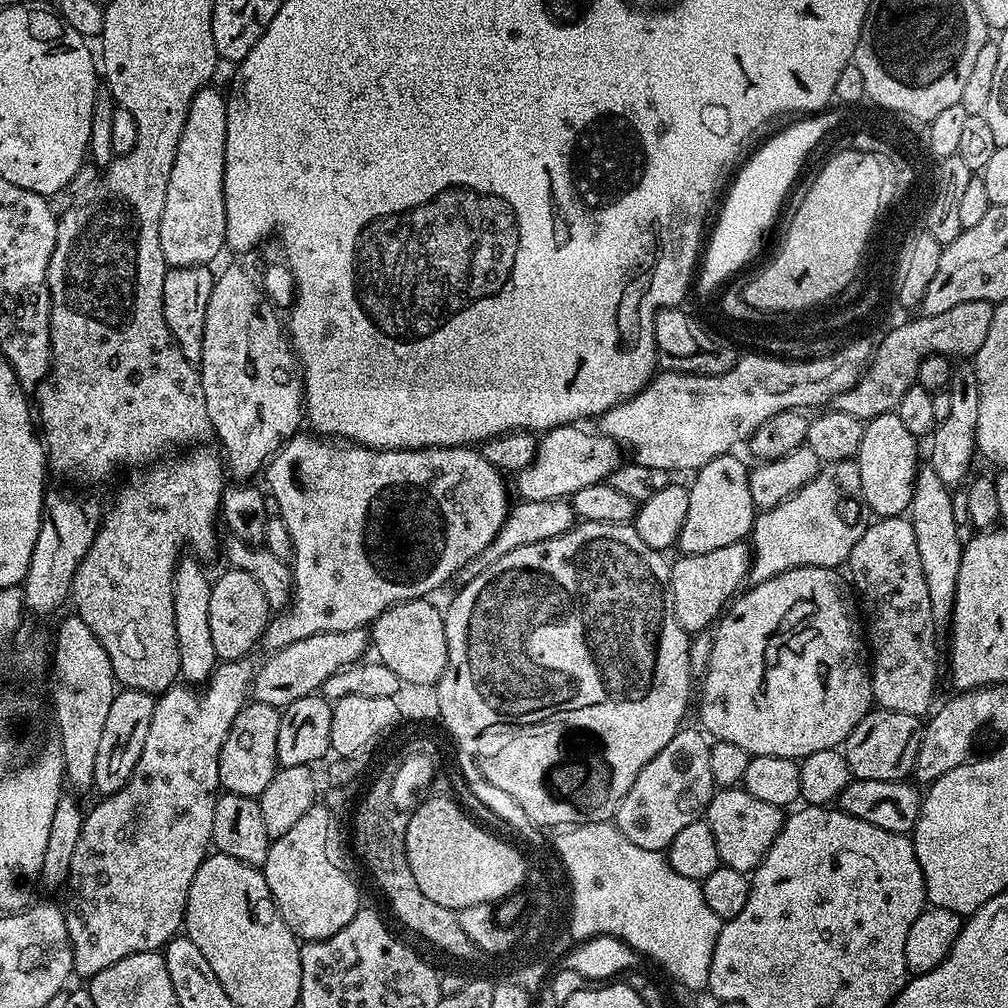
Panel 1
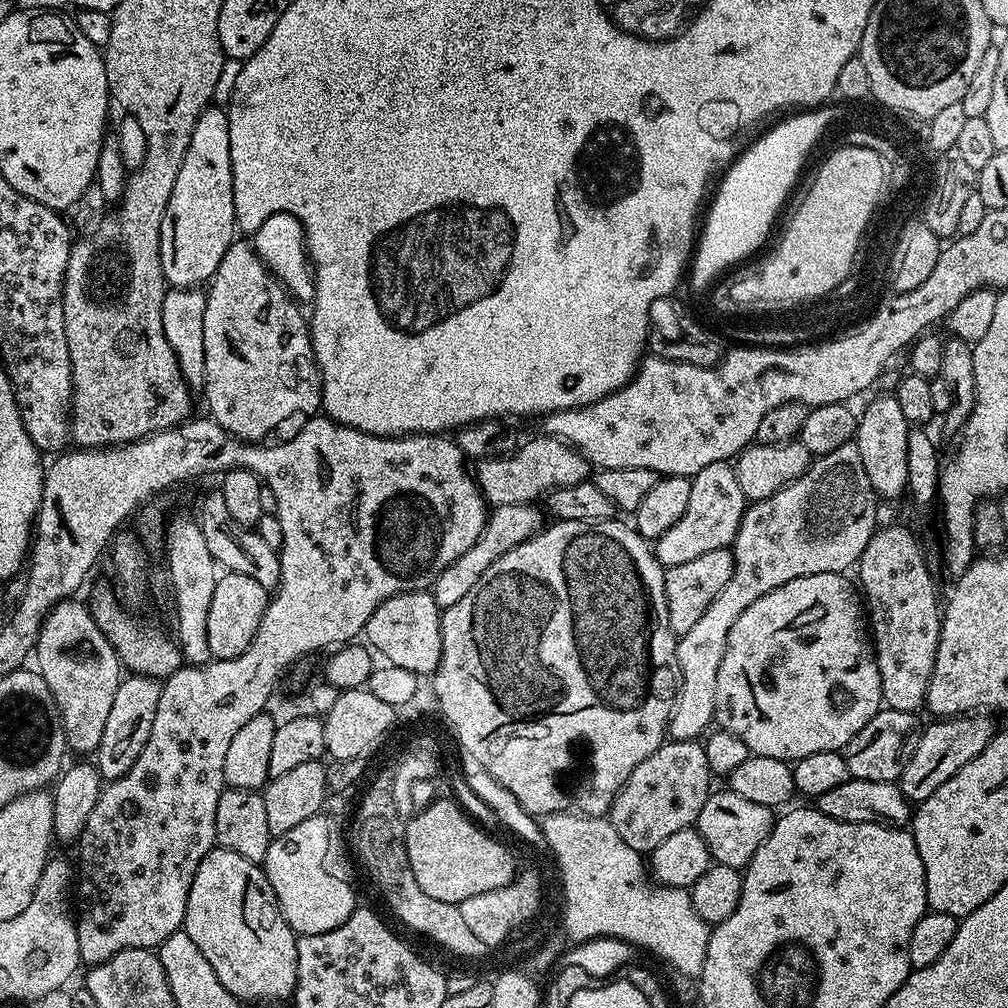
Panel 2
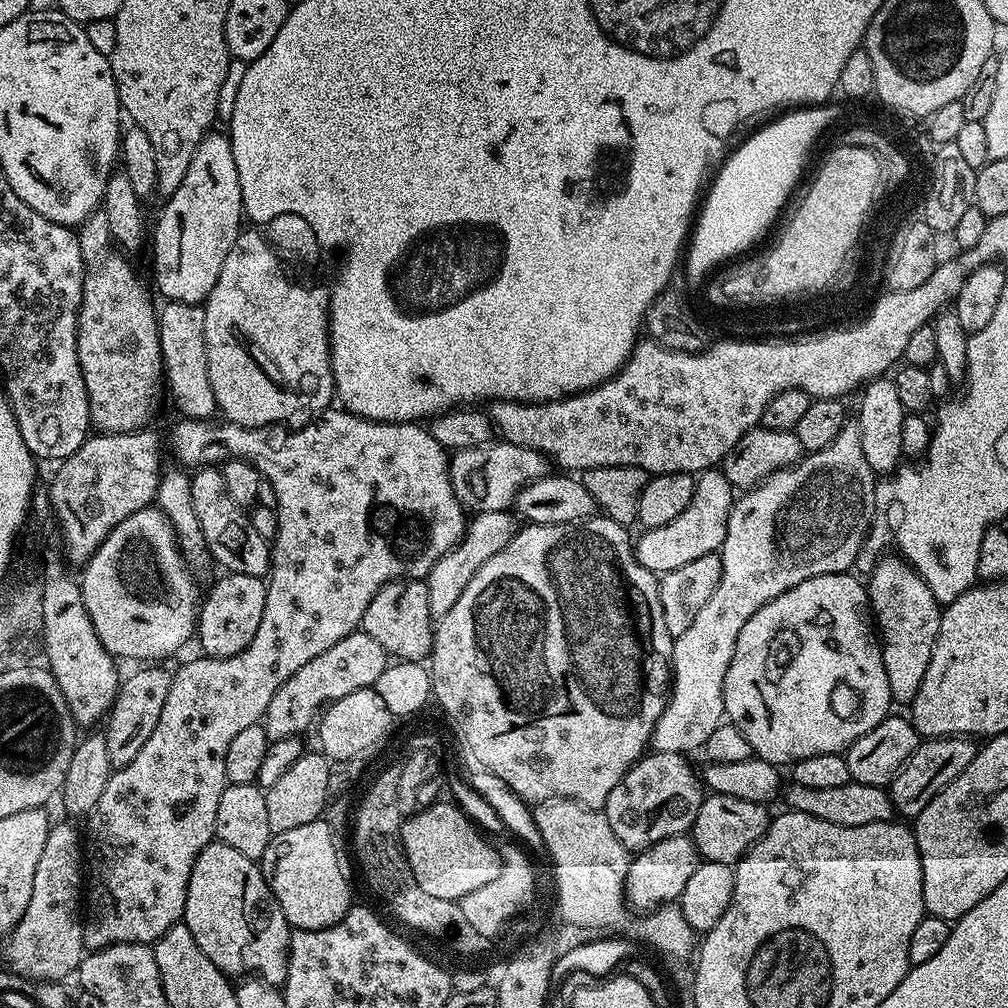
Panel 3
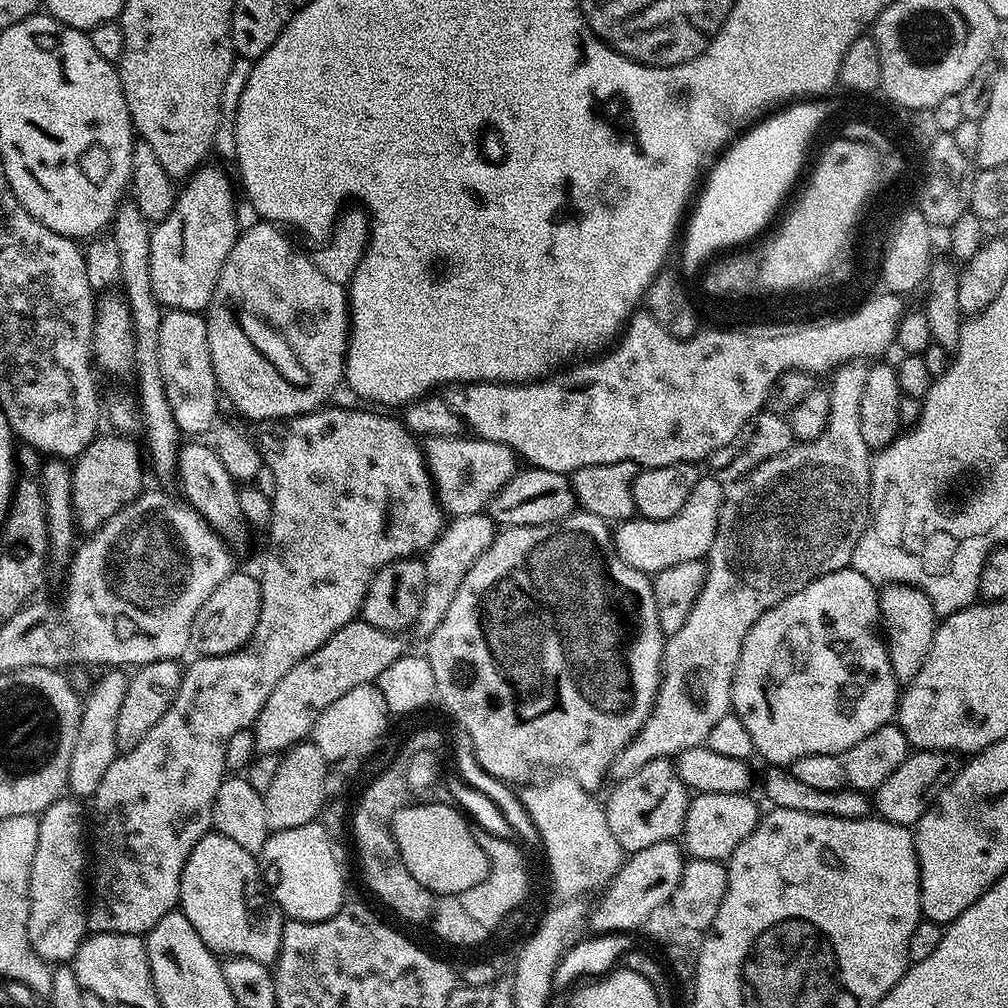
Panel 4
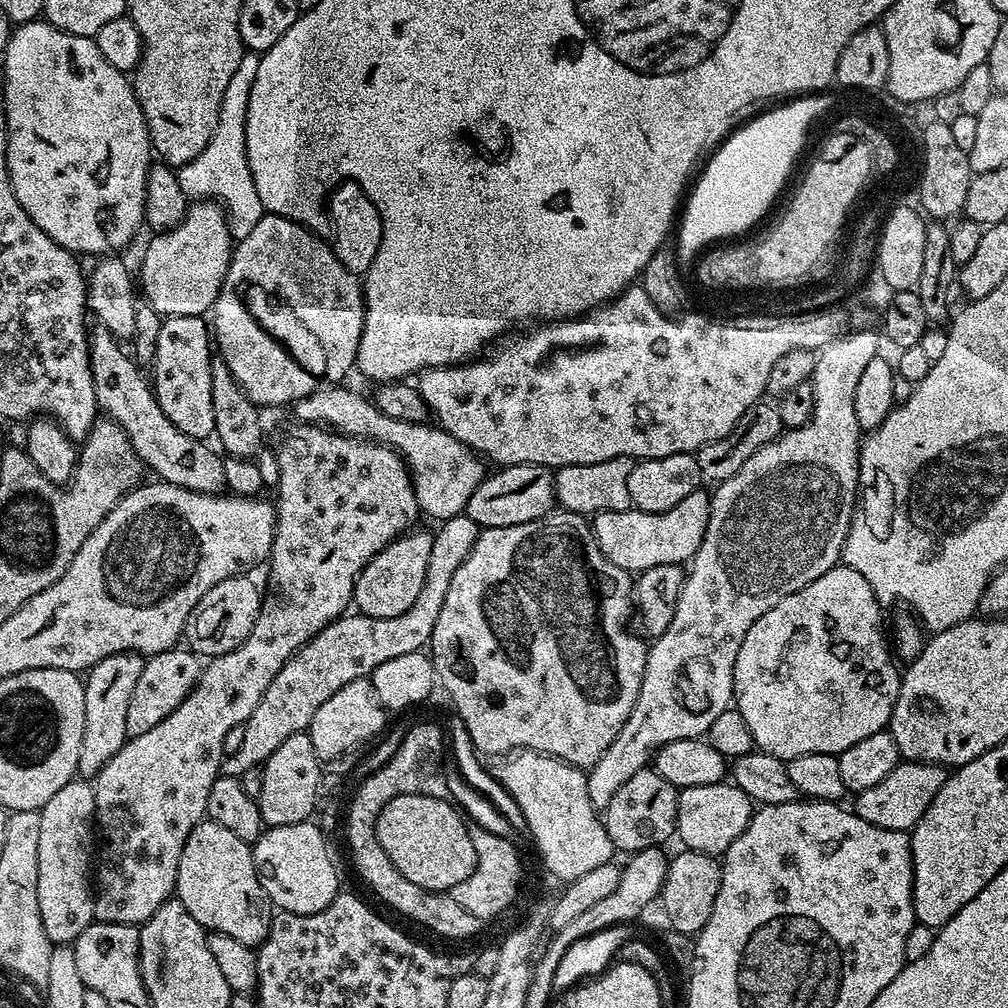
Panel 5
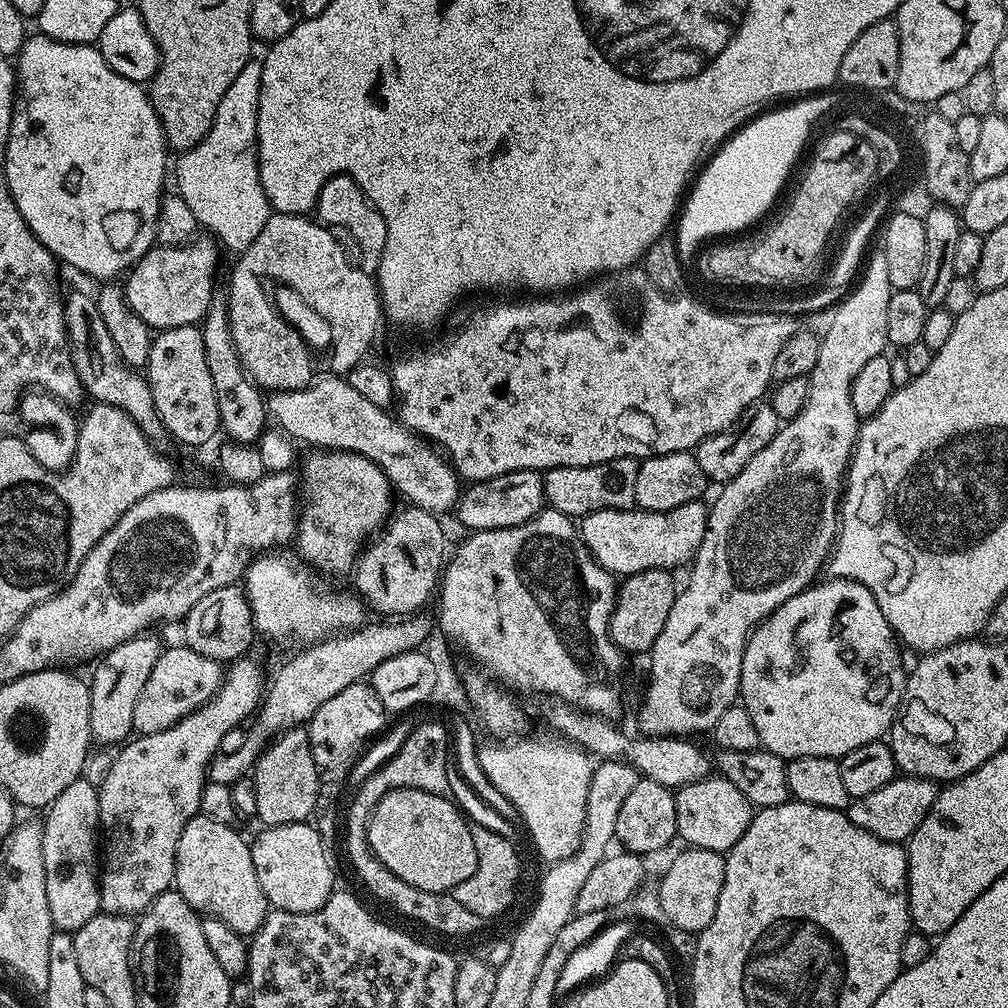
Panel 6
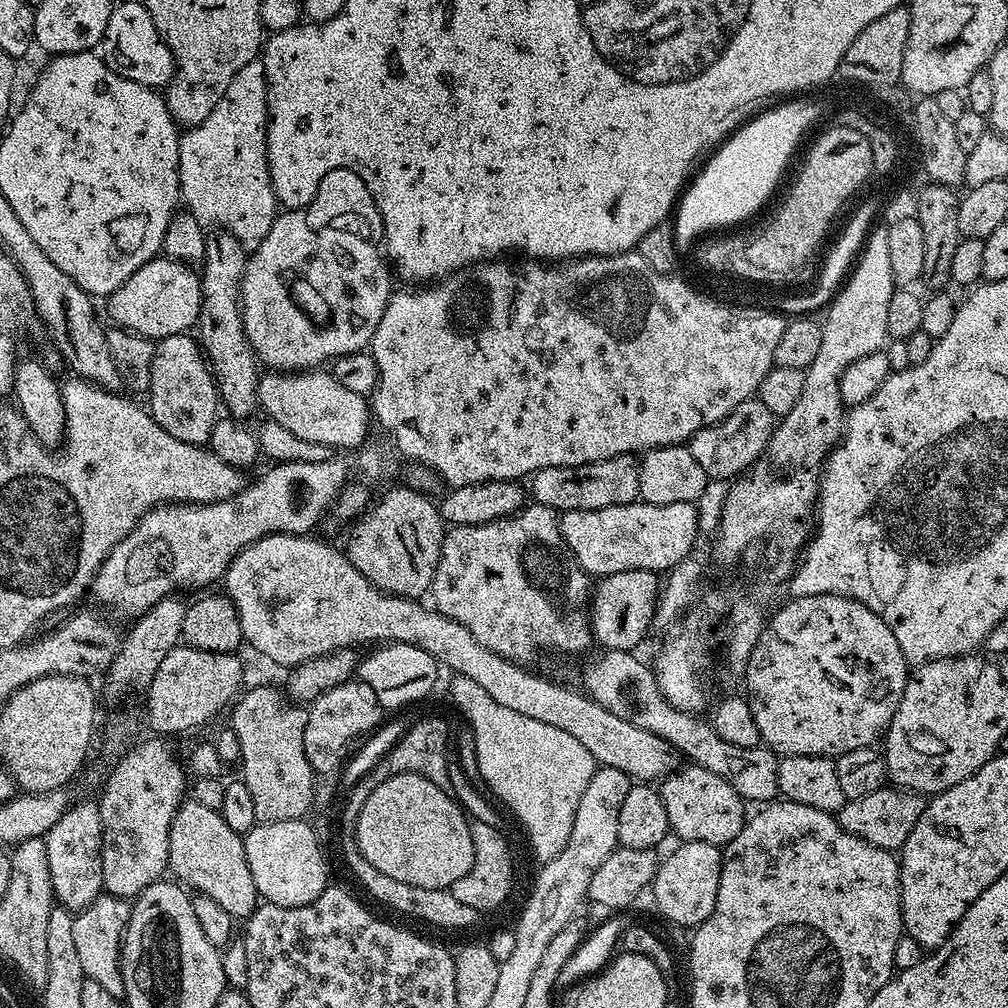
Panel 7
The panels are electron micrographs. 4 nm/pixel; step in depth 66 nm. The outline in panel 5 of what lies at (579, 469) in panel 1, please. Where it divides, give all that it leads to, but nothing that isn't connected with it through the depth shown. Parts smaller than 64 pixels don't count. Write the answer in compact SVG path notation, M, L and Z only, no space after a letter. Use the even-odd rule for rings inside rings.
M325 386L299 400L294 406L297 416L295 419L302 424L319 424L346 436L358 436L361 440L375 440L377 444L387 444L398 452L407 464L414 494L425 517L433 516L436 522L443 522L461 515L468 507L470 496L485 480L485 461L471 448L458 442L458 438L451 436L444 428L428 422L415 424L390 418L382 414L382 410L378 410L367 395L359 396L344 387Z

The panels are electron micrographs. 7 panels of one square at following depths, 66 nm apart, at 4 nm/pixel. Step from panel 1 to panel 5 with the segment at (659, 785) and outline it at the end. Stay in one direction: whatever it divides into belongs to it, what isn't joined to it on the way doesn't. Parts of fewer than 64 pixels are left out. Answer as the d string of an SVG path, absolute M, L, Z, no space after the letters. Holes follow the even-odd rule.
M649 766L638 770L618 794L608 803L606 813L603 815L604 828L608 832L608 837L612 843L613 849L624 851L624 854L640 852L643 848L654 848L663 845L663 840L673 839L676 830L676 811L678 810L678 789L662 774L656 772L655 767Z

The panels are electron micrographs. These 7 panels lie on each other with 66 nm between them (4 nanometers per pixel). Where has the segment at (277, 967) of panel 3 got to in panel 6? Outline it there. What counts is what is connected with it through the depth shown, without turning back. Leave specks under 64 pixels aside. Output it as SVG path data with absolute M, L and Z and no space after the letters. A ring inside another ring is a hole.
M197 814L193 820L186 822L178 838L174 888L182 898L186 898L186 902L194 911L218 918L218 922L226 922L230 930L248 938L262 926L270 911L270 905L262 890L262 882L258 882L258 874L254 870L254 858L249 841L244 841L236 830L231 824L214 822L214 818L206 818L202 814Z

